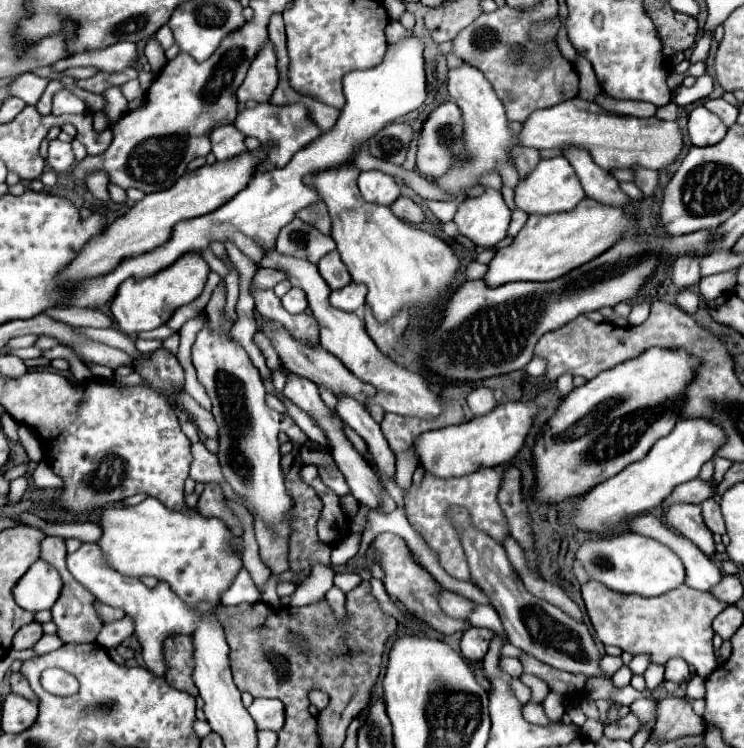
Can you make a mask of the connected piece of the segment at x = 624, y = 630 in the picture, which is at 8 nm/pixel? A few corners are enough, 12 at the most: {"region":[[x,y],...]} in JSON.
{"region":[[590,580],[602,644],[716,668],[712,620],[728,606],[680,586],[656,598]]}

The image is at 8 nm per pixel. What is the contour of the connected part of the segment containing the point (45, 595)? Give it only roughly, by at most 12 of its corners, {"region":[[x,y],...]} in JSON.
{"region":[[38,560],[12,588],[16,604],[50,610],[62,580]]}

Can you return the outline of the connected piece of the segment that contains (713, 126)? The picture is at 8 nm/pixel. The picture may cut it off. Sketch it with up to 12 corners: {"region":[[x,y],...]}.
{"region":[[704,106],[690,112],[688,136],[694,146],[712,146],[728,126]]}

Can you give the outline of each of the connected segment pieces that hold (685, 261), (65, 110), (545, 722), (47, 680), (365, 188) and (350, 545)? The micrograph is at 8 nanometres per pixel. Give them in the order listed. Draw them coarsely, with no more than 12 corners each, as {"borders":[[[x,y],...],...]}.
{"borders":[[[682,254],[674,262],[672,282],[688,288],[700,280],[700,256]],[[70,90],[54,96],[52,114],[80,114],[84,102]],[[526,704],[522,714],[528,722],[550,726],[542,704]],[[64,670],[42,674],[44,690],[70,696],[78,690],[76,678]],[[380,170],[360,172],[366,202],[392,206],[400,196],[396,180]],[[350,533],[331,551],[334,567],[344,566],[359,550],[361,535]]]}

